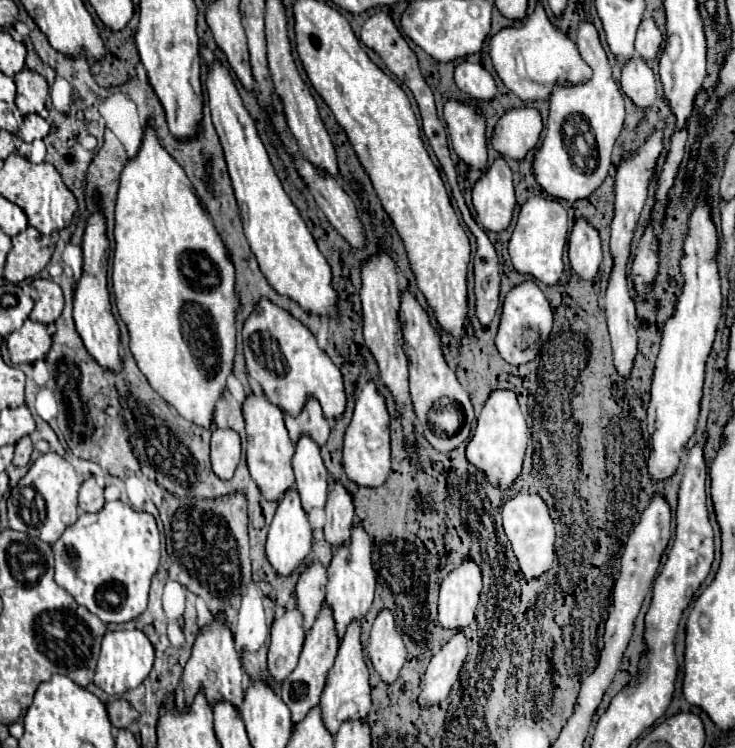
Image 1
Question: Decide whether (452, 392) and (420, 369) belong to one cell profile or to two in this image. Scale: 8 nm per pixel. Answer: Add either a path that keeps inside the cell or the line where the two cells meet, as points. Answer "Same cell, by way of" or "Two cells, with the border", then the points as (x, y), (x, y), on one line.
Same cell, by way of (450, 392)

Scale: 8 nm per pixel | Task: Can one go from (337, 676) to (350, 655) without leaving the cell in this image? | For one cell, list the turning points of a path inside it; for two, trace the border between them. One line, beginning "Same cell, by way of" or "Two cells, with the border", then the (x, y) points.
Same cell, by way of (341, 678)

